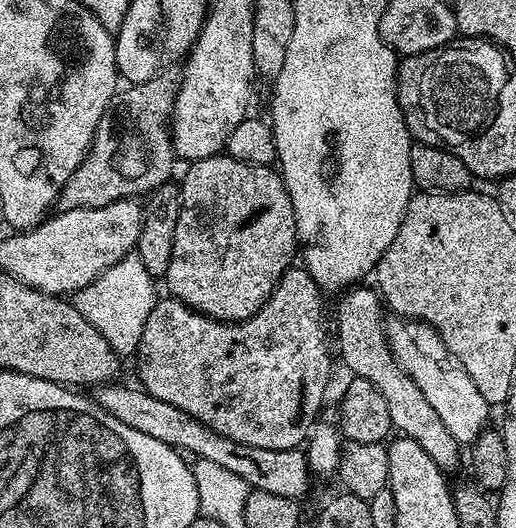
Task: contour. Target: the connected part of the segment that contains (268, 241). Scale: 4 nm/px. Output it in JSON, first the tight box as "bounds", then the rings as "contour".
{"bounds":[163,153,299,323],"contour":[[[227,153],[203,157],[192,160],[188,164],[185,176],[179,179],[179,194],[181,196],[181,208],[175,225],[175,245],[171,249],[171,265],[167,265],[167,273],[163,276],[163,283],[169,286],[168,294],[181,303],[186,303],[191,309],[199,313],[211,316],[224,323],[238,323],[244,319],[250,319],[271,297],[275,285],[283,277],[283,273],[294,266],[293,254],[298,254],[299,240],[297,238],[297,226],[295,225],[295,209],[291,205],[291,197],[287,193],[285,183],[280,174],[272,166],[256,167],[250,163],[239,161]]]}

